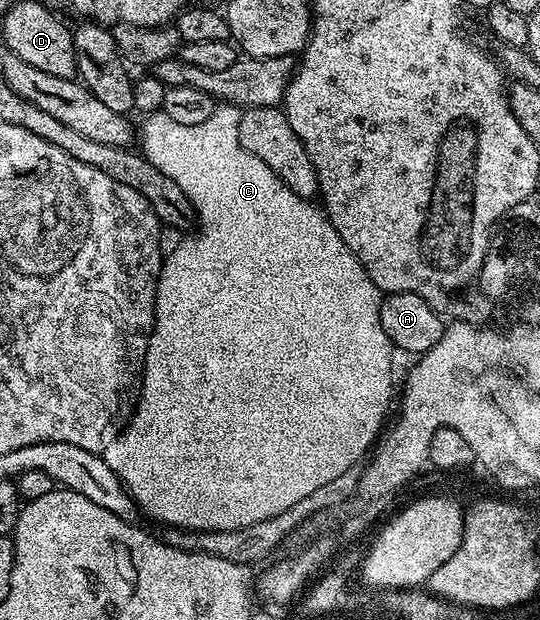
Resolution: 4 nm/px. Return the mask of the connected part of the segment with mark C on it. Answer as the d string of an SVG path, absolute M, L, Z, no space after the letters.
M223 103L215 108L213 115L209 115L209 119L205 119L205 123L193 123L190 125L189 123L177 123L174 119L169 119L169 115L158 111L146 114L142 118L143 126L140 124L137 129L137 137L141 145L143 141L143 146L141 146L143 156L149 159L149 163L153 163L153 167L157 167L157 171L165 171L165 175L169 175L169 179L173 179L173 183L177 183L177 187L181 187L181 191L185 191L189 203L195 209L199 234L196 237L185 238L172 253L170 250L164 256L163 266L159 272L157 291L155 292L155 325L151 329L149 347L145 351L141 388L137 393L139 406L136 407L135 414L132 415L131 422L127 425L127 430L116 441L108 440L106 442L102 456L107 461L109 467L115 473L118 473L124 487L128 490L140 510L144 514L147 512L153 520L160 521L163 527L174 527L183 530L237 529L249 527L250 524L259 523L262 520L269 519L273 515L281 515L281 511L293 507L293 503L305 499L305 495L310 495L312 491L317 491L317 487L321 487L321 483L329 483L329 479L337 479L337 475L341 475L341 471L349 471L349 467L359 465L368 456L369 450L376 444L376 441L384 432L385 424L383 425L383 420L386 419L387 412L390 409L392 412L393 409L393 397L391 401L391 353L393 354L393 346L389 335L385 335L385 327L381 327L381 315L379 314L381 294L379 288L373 283L373 279L369 279L365 267L355 258L353 251L349 251L349 247L345 247L345 239L341 239L341 235L337 235L337 231L333 227L331 220L327 218L326 212L314 200L294 193L273 170L265 167L265 163L261 163L261 159L257 159L257 155L253 155L249 151L245 151L245 147L241 147L239 142L240 112L240 106Z

